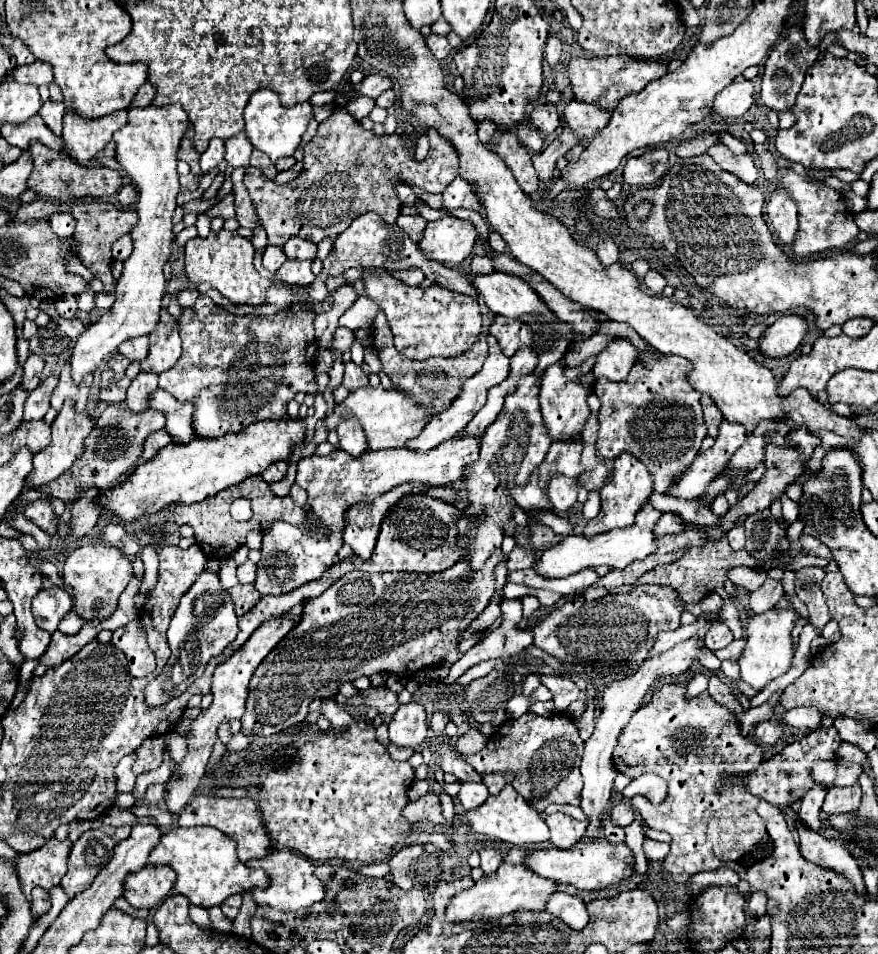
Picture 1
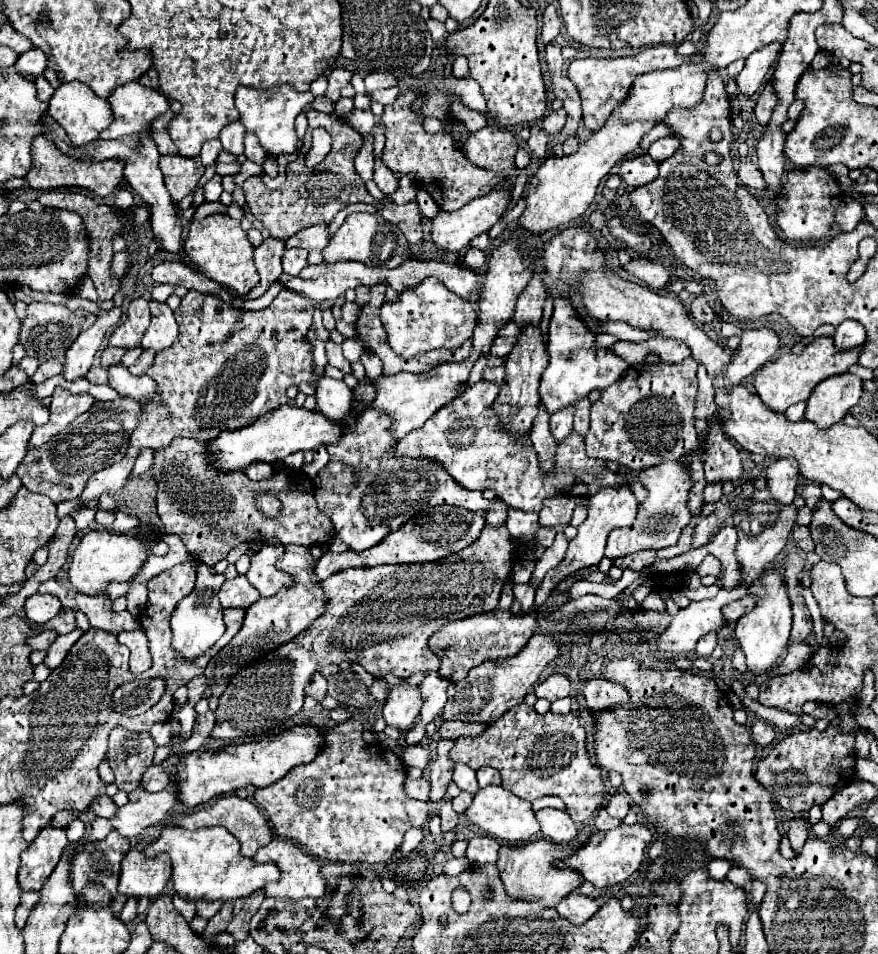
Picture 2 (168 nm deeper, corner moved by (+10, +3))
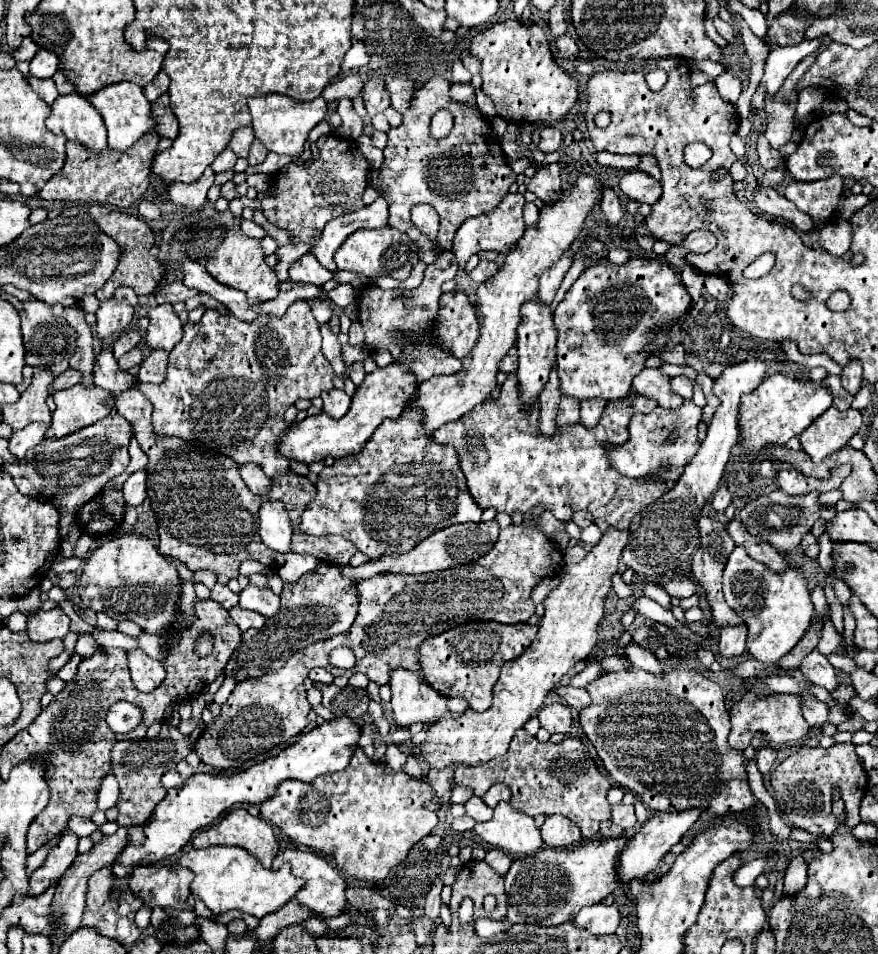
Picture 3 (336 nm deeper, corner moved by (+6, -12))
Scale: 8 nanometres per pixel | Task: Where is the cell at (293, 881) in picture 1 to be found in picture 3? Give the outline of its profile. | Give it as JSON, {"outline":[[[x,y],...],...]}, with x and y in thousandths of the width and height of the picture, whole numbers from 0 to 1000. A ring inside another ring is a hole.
{"outline":[[[322,891],[313,897],[311,901],[311,912],[318,912],[322,906],[329,906],[331,910],[331,916],[341,918],[341,920],[347,920],[347,929],[338,935],[338,945],[356,956],[361,956],[363,960],[370,960],[370,962],[377,962],[377,960],[386,960],[393,952],[393,922],[391,918],[386,916],[386,912],[368,897],[361,897],[359,893],[352,893],[352,891]]]}

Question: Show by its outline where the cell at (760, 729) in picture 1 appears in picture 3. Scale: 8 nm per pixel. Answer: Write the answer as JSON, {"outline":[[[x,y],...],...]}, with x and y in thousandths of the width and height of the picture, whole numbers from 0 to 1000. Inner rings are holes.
{"outline":[[[869,782],[869,784],[862,786],[862,803],[864,803],[867,811],[878,809],[883,795],[885,795],[885,786],[878,784],[878,782]]]}

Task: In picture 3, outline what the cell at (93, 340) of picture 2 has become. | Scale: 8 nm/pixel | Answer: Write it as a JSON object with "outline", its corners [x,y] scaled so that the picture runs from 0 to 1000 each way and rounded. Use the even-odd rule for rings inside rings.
{"outline":[[[122,314],[115,317],[110,325],[110,356],[115,363],[126,363],[129,350],[140,350],[149,344],[151,338],[151,321],[147,317]]]}

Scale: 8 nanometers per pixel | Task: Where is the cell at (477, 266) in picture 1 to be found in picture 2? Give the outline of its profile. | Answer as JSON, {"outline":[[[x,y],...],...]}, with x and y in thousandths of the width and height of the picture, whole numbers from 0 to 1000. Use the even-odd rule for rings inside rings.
{"outline":[[[534,261],[534,263],[530,265],[527,271],[530,271],[530,278],[532,278],[532,280],[536,280],[536,282],[546,282],[546,280],[552,278],[555,267],[552,267],[550,263],[546,263],[546,261]]]}

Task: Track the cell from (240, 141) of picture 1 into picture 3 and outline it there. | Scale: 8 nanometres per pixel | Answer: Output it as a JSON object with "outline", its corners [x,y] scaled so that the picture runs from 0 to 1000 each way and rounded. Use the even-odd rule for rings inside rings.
{"outline":[[[286,132],[272,134],[272,136],[265,140],[265,145],[263,145],[263,149],[261,149],[261,155],[270,161],[270,166],[281,166],[284,153],[286,153],[288,145],[290,145],[290,143],[288,143],[288,138],[286,138]]]}

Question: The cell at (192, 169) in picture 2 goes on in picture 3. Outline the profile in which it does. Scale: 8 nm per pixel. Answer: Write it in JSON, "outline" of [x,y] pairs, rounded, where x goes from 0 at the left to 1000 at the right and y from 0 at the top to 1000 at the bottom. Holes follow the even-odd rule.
{"outline":[[[236,176],[231,180],[231,184],[218,193],[208,193],[208,191],[197,191],[192,195],[192,210],[199,216],[206,218],[218,218],[218,220],[229,220],[233,216],[233,208],[236,208],[236,199],[243,195],[243,187],[245,180],[240,176]]]}

